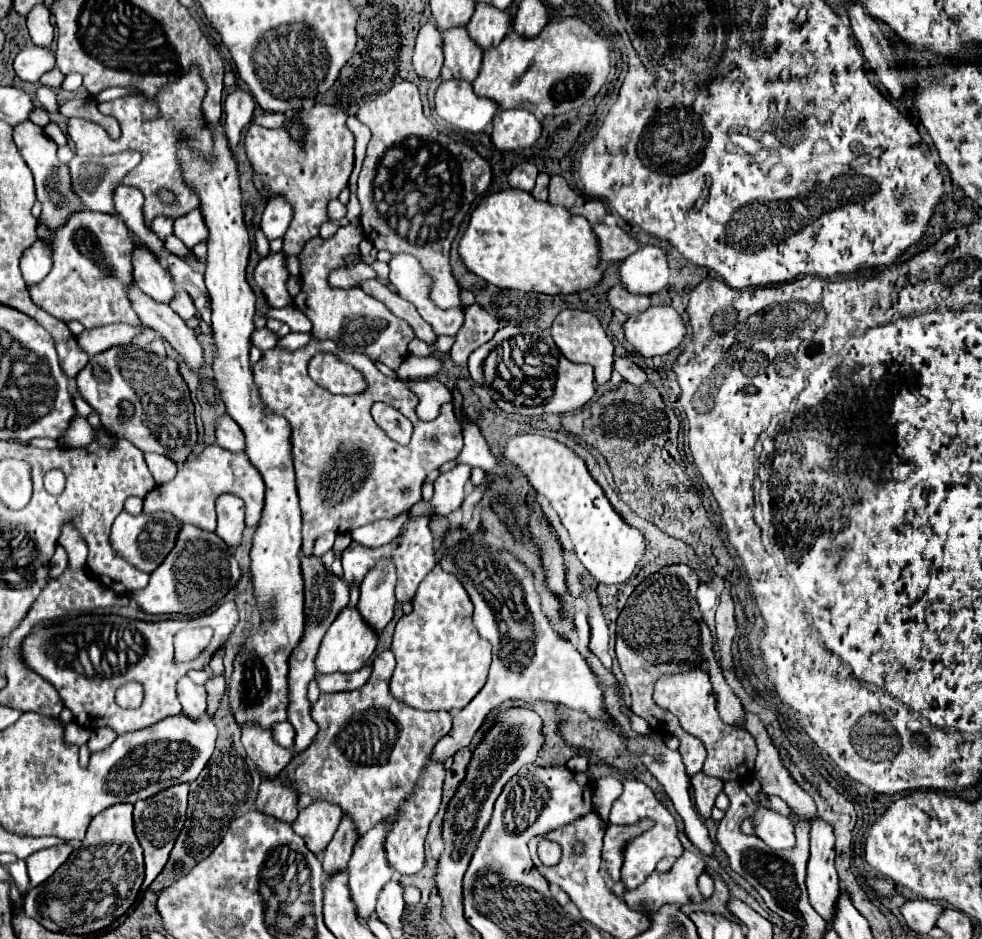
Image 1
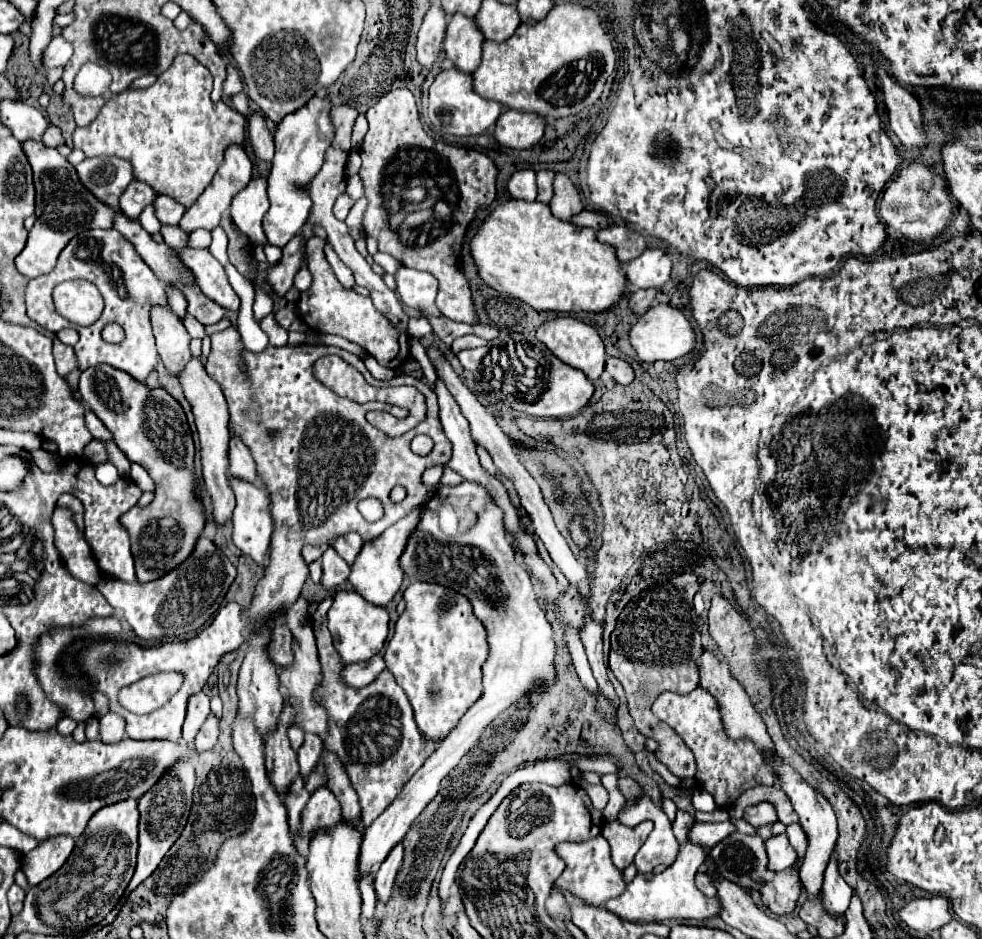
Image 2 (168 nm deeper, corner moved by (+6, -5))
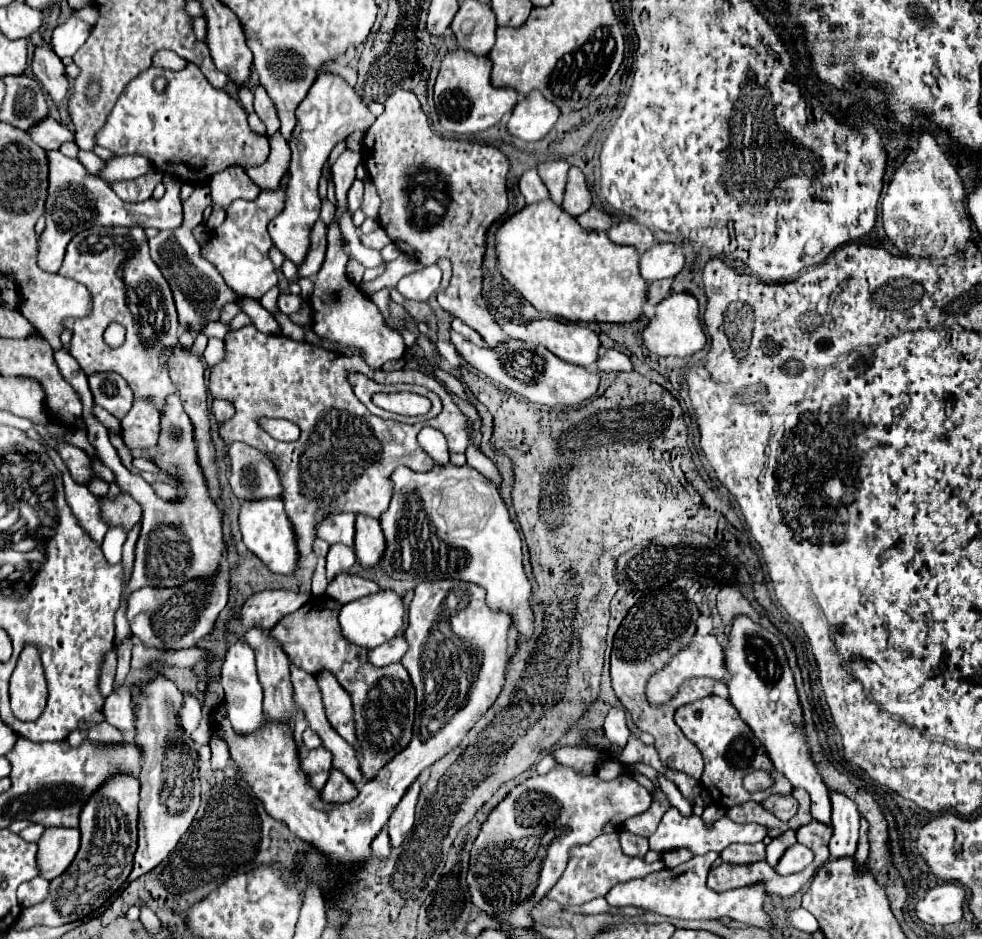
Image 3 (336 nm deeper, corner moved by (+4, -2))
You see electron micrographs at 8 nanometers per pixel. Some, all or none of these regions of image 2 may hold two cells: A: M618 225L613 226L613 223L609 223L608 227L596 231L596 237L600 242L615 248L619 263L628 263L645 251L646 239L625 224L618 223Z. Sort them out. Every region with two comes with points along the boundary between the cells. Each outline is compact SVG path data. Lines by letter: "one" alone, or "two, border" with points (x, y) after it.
A: one

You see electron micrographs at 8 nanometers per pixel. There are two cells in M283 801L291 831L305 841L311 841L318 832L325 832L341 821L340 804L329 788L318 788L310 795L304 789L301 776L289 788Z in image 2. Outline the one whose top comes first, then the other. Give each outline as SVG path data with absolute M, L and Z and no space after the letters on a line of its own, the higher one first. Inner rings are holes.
M298 777L292 787L289 788L286 798L284 798L284 806L288 813L288 821L291 831L294 833L300 825L300 815L307 805L310 794L304 789L302 777Z
M318 788L312 792L300 815L300 825L294 834L311 841L318 832L325 832L341 821L342 810L337 798L329 788Z

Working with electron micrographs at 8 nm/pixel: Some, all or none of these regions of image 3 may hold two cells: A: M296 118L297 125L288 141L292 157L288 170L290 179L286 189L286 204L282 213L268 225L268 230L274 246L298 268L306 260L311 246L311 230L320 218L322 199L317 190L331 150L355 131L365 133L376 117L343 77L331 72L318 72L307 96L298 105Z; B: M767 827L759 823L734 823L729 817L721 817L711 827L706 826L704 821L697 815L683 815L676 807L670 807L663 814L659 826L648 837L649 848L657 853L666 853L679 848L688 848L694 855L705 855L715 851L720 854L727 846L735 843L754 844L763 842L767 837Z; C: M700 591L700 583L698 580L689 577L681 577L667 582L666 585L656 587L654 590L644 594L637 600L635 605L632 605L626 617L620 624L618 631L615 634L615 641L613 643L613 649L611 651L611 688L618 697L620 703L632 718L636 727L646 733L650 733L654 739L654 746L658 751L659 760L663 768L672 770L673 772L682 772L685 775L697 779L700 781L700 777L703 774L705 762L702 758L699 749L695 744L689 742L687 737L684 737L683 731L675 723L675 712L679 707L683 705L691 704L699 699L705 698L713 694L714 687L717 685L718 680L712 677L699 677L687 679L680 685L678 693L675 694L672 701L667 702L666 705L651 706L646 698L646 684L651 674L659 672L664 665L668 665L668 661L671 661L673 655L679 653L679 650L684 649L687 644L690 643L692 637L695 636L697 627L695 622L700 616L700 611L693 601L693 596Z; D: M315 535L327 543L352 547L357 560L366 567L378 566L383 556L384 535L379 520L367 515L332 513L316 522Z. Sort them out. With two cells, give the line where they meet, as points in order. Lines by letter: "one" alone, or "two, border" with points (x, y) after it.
A: one
B: one
C: one
D: two, border (355, 514), (353, 519), (353, 547)

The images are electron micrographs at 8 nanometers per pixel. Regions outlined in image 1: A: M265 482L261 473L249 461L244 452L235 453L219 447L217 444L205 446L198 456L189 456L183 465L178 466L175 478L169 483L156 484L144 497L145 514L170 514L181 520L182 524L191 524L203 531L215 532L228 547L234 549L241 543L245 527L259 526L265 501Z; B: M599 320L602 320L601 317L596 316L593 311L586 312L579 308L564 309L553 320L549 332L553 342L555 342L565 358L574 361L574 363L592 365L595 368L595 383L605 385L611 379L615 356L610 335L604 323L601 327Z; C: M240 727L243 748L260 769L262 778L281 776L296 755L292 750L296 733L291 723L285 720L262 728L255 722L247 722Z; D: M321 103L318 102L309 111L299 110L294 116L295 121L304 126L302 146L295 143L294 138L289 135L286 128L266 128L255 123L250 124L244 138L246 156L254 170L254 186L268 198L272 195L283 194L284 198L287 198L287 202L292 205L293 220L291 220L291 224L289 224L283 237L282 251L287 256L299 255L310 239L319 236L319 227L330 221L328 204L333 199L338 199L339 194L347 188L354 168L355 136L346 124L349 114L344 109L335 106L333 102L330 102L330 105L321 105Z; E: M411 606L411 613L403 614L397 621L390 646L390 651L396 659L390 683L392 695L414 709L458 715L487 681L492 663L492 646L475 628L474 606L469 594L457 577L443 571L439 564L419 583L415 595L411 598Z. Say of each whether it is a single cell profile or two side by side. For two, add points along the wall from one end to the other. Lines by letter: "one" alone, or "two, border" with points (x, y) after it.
A: two, border (246, 525), (243, 519), (243, 501), (236, 494), (223, 492), (215, 500), (215, 531)
B: one
C: two, border (272, 727), (271, 734), (274, 739), (280, 745), (291, 749)
D: one
E: one

